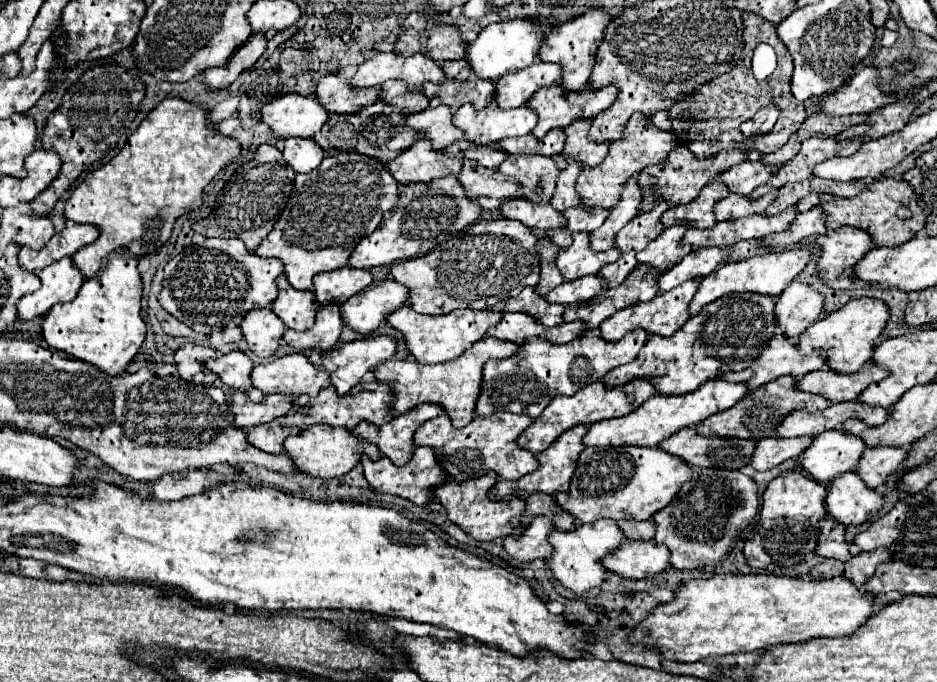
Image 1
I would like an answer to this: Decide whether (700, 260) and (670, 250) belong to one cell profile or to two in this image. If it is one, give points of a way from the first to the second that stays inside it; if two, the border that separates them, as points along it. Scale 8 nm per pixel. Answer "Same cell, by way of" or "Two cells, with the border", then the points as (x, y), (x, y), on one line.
Two cells, with the border (660, 273), (664, 274), (672, 269), (672, 267), (675, 267), (688, 253), (691, 253), (692, 249)

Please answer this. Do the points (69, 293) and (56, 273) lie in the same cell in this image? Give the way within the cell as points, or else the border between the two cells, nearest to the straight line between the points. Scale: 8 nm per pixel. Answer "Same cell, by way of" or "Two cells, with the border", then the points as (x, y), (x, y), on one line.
Same cell, by way of (63, 281)

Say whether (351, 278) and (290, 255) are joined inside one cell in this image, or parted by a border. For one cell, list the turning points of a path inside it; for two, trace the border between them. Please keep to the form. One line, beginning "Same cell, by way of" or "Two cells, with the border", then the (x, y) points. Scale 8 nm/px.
Two cells, with the border (313, 290), (314, 275), (323, 272), (335, 271), (336, 269), (341, 269), (342, 267), (347, 266)

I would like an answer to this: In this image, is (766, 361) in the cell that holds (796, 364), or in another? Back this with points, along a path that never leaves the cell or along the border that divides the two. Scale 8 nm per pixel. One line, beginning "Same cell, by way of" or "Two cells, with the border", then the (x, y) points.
Same cell, by way of (780, 365)

